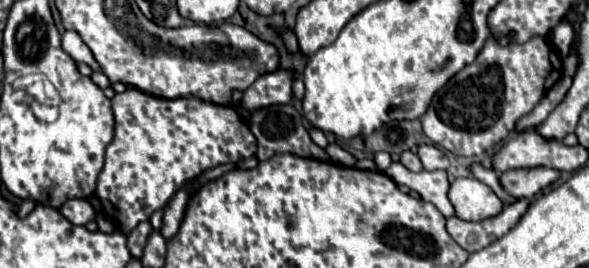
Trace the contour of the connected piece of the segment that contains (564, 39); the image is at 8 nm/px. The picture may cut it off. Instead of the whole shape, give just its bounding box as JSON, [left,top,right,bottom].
[553,21,573,57]

